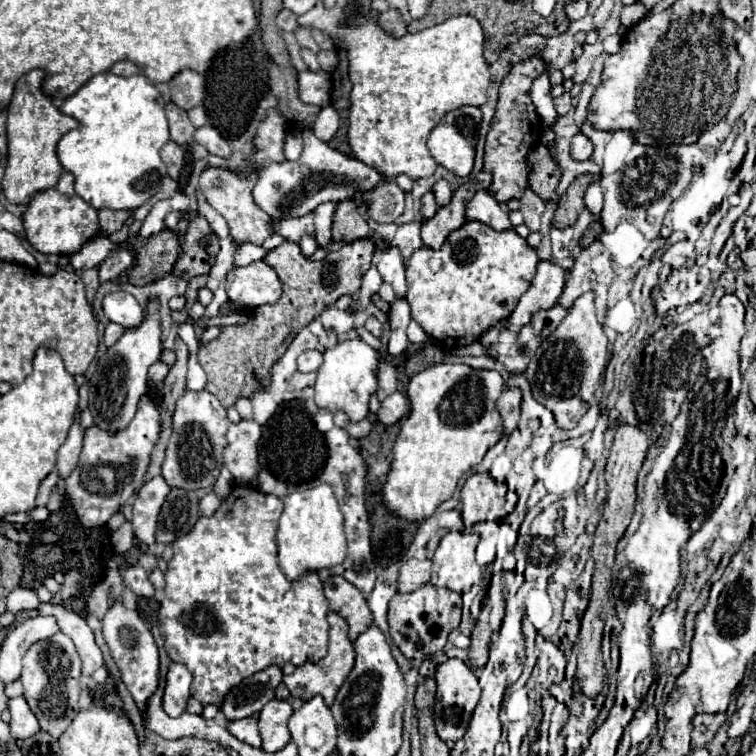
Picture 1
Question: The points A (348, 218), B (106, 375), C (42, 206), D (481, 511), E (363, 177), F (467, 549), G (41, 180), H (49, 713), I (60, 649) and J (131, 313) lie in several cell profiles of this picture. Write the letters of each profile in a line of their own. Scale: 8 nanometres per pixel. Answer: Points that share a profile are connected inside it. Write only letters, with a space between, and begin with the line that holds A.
A
B
C
D
E
F
G
H I
J

